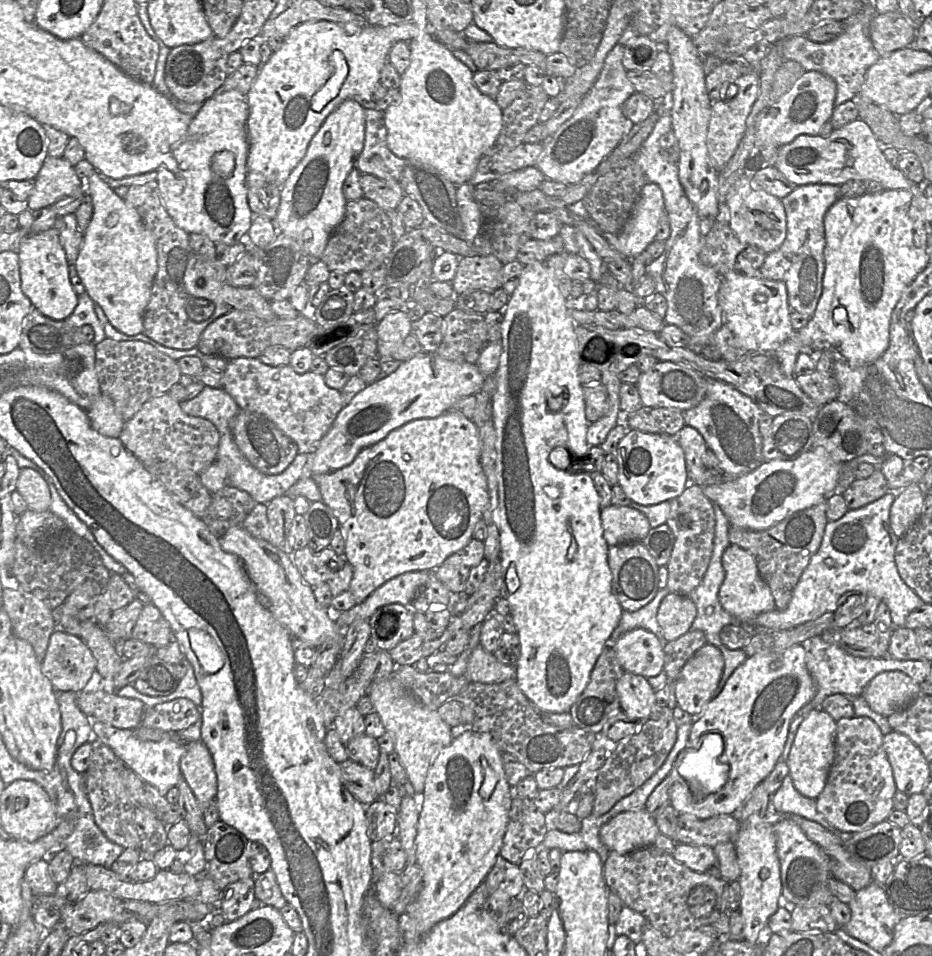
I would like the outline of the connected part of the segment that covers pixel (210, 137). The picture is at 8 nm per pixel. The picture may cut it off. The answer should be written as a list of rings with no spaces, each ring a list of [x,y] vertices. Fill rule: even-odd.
[[[235,90],[215,93],[192,118],[171,160],[157,168],[162,203],[176,226],[188,234],[202,234],[214,243],[234,245],[249,230],[254,214],[248,205],[246,187],[248,116],[245,95]],[[183,161],[190,163],[189,169],[180,168]]]

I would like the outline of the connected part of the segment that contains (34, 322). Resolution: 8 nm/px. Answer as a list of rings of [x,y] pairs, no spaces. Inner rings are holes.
[[[33,308],[25,318],[18,347],[36,354],[54,354],[90,343],[93,338],[94,330],[91,326],[70,326],[66,319],[53,320]]]

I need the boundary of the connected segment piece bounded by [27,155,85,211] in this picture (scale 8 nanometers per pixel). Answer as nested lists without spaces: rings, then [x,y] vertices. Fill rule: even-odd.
[[[48,155],[34,180],[34,189],[27,199],[31,211],[51,206],[63,197],[85,193],[85,182],[63,157]]]

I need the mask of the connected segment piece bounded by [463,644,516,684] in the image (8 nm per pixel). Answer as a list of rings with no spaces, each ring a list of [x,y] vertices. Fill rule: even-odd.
[[[479,644],[473,649],[463,675],[469,682],[501,683],[515,679],[515,669],[515,667],[500,663],[493,653],[487,652]]]

